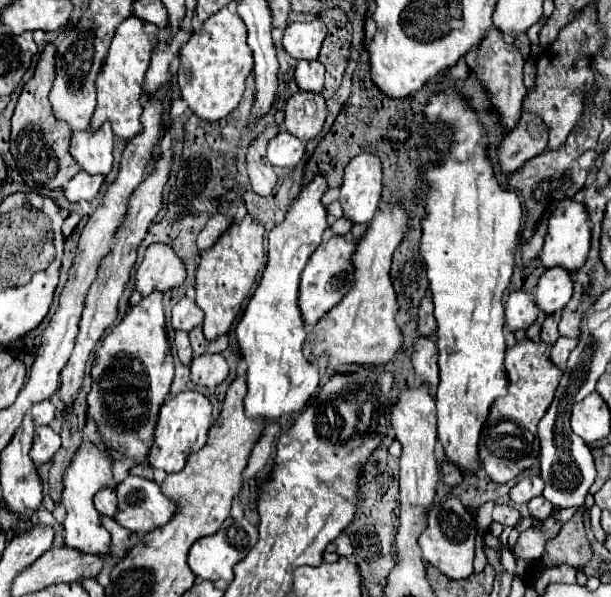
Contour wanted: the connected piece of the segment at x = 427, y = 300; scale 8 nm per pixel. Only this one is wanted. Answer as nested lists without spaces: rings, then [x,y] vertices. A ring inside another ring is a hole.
[[[430,291],[424,295],[422,303],[420,303],[420,313],[418,313],[418,333],[428,337],[432,335],[436,329],[436,319],[432,315],[432,295]]]

